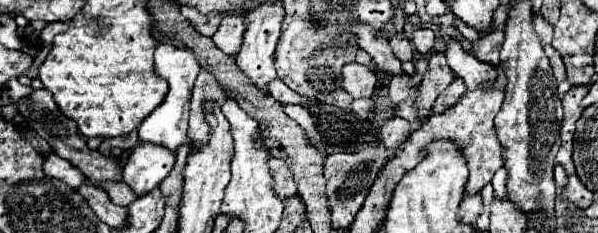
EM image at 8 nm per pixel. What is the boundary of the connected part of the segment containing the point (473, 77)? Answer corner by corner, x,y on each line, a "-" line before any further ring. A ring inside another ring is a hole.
450,37
446,41
446,57
448,57
448,65
450,69
464,79
468,89
476,89
482,83
492,83
498,75
496,69
490,63
484,63
480,59
476,59
472,53
468,53
462,43
454,37

